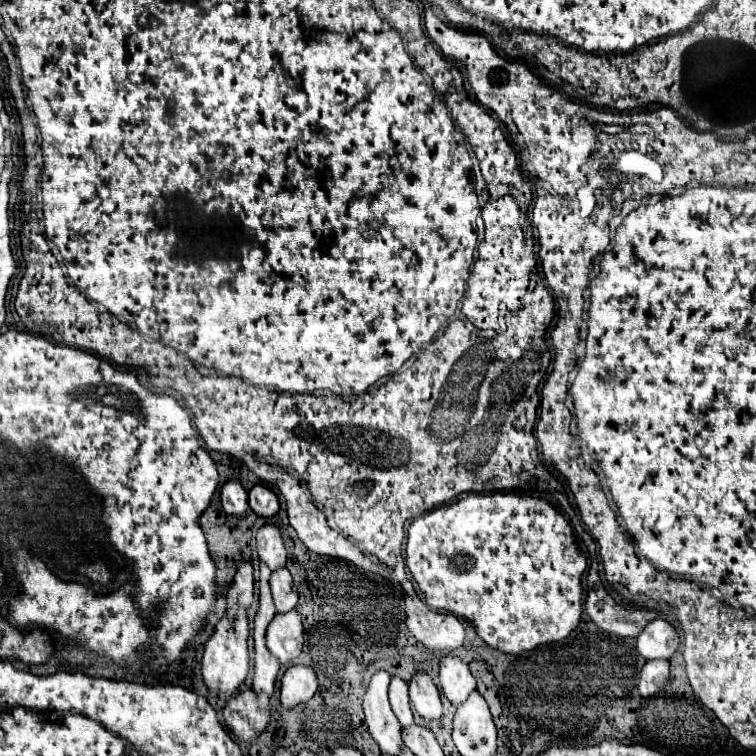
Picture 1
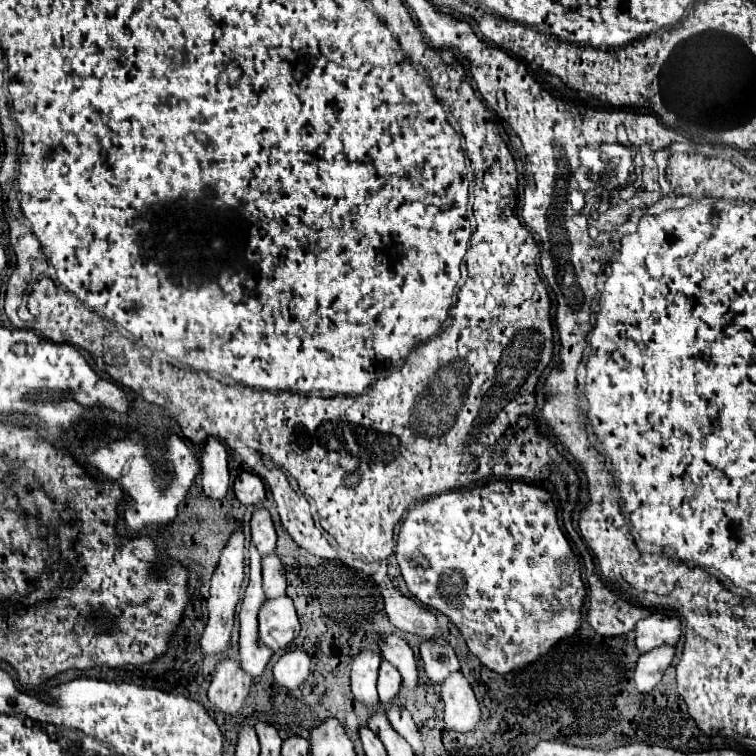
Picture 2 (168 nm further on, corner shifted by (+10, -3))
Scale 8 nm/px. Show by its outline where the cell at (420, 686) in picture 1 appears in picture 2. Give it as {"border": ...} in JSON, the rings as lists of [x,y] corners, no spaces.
{"border":[[[381,635],[379,649],[381,649],[383,659],[391,661],[399,669],[403,677],[403,685],[415,691],[417,689],[417,661],[407,641],[399,635]]]}

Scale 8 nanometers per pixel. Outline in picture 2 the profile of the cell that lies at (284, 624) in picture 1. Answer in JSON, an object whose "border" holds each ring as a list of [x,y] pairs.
{"border":[[[281,595],[277,599],[267,599],[259,611],[259,637],[273,651],[287,647],[299,629],[299,619],[295,613],[295,605],[289,595]]]}

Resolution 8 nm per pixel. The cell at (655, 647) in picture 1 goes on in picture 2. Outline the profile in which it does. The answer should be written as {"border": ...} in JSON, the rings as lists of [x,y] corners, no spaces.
{"border":[[[651,613],[635,627],[635,643],[641,653],[647,653],[661,645],[677,645],[681,637],[681,621],[663,613]]]}

